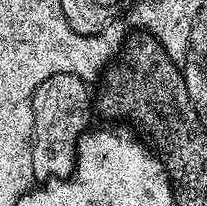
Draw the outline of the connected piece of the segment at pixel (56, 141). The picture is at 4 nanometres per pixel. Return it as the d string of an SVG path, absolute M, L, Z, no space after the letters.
M56 73L51 79L43 79L33 96L33 146L31 147L31 167L33 176L44 183L54 179L64 179L73 174L77 162L77 141L90 128L89 116L95 113L95 97L89 94L89 85L81 73Z

